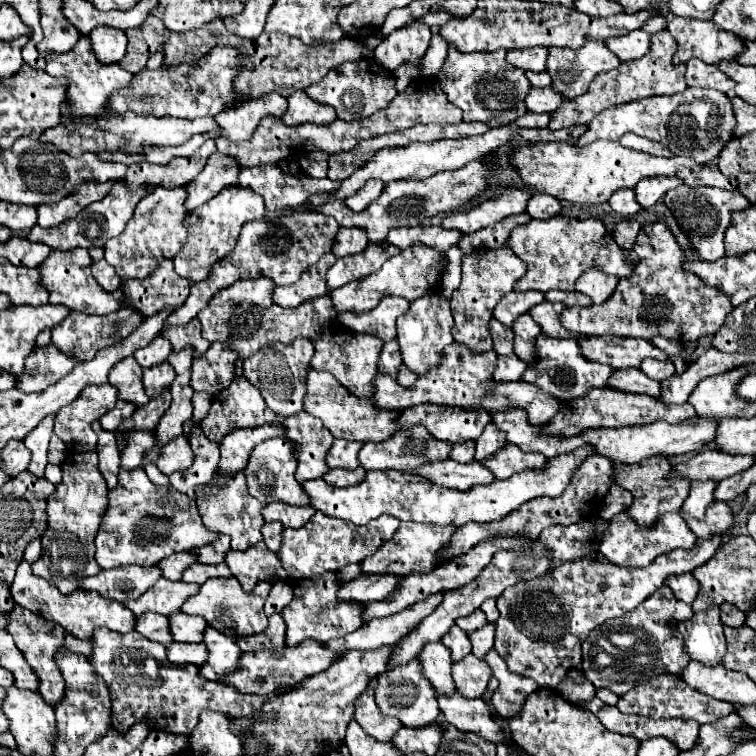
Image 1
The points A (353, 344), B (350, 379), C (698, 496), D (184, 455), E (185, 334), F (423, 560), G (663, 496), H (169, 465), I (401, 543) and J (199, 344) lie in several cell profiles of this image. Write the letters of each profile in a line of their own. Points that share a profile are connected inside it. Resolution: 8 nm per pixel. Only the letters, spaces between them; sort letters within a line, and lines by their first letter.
A B
C
D H
E J
F I
G

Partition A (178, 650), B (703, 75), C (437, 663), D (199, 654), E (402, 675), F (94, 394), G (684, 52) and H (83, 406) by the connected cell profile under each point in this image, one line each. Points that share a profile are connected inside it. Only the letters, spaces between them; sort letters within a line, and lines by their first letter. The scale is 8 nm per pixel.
A D
B
C
E
F H
G

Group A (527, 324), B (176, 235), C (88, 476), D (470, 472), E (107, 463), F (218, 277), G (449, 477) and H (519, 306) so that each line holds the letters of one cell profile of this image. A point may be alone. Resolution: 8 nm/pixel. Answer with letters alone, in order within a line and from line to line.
A
B
C
D G
E
F
H

